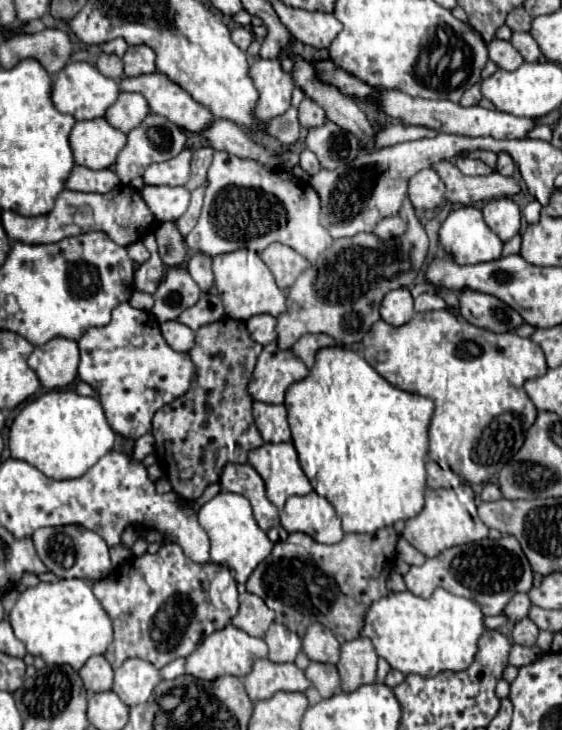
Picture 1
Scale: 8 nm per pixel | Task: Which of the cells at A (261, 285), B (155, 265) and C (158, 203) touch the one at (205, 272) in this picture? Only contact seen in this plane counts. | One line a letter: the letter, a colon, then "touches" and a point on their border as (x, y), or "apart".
A: touches (212, 272)
B: apart
C: apart

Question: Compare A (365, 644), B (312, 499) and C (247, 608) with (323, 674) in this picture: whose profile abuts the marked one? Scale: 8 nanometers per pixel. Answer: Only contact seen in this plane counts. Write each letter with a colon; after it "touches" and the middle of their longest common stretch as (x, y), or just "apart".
A: touches (339, 674)
B: apart
C: apart

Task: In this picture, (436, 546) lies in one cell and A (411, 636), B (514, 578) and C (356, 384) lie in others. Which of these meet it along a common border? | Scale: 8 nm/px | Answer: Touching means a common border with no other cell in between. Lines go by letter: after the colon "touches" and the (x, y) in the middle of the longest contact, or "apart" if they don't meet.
A: apart
B: touches (456, 545)
C: touches (421, 509)

